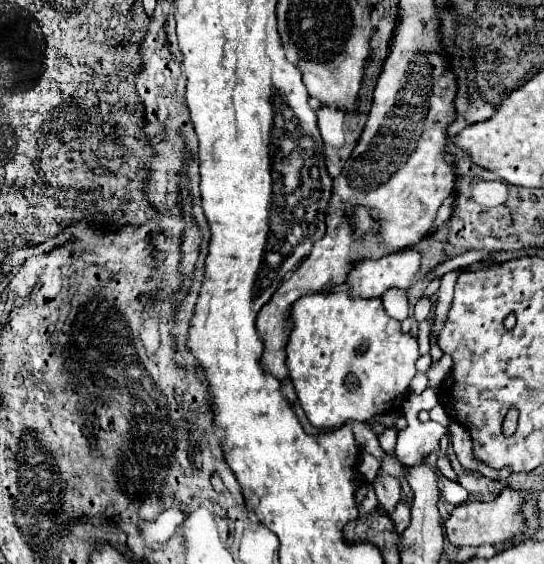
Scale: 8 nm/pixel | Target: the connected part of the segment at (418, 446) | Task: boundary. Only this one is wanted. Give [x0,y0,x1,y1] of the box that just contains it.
[393,395,447,467]

